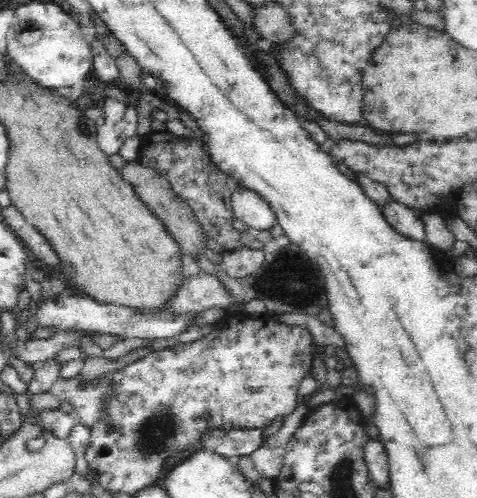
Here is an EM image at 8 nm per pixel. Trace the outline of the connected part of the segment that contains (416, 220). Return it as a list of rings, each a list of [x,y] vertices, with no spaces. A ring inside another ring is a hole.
[[[392,202],[384,210],[384,217],[400,234],[415,241],[426,241],[425,225],[419,212],[404,204]]]

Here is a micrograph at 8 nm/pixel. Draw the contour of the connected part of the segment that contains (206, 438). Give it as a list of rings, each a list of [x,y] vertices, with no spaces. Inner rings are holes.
[[[239,428],[230,431],[216,430],[205,434],[201,440],[203,448],[213,450],[227,459],[232,456],[250,456],[267,438],[264,437],[264,428]]]

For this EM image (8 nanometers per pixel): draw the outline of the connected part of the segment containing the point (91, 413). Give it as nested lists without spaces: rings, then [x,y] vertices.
[[[59,377],[52,382],[48,392],[58,396],[60,401],[73,405],[79,422],[91,429],[92,424],[98,422],[104,414],[102,412],[104,401],[100,401],[100,394],[104,394],[106,381],[98,383],[94,380],[85,386],[79,386],[75,378],[71,383],[67,383]]]

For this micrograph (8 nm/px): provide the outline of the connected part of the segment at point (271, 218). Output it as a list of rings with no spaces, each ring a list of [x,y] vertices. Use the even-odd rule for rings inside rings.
[[[239,187],[236,188],[231,199],[233,217],[241,220],[252,233],[259,232],[260,230],[270,230],[277,222],[275,213],[268,205],[268,202],[265,202],[256,193]]]

